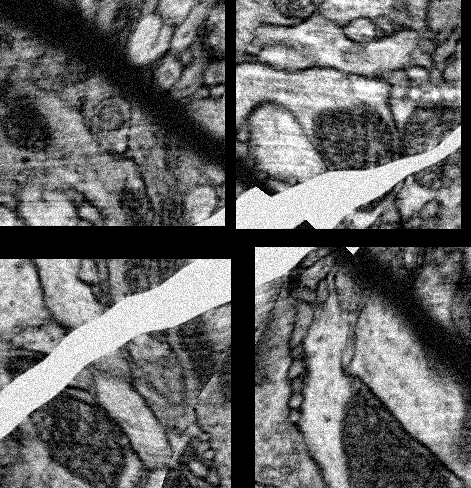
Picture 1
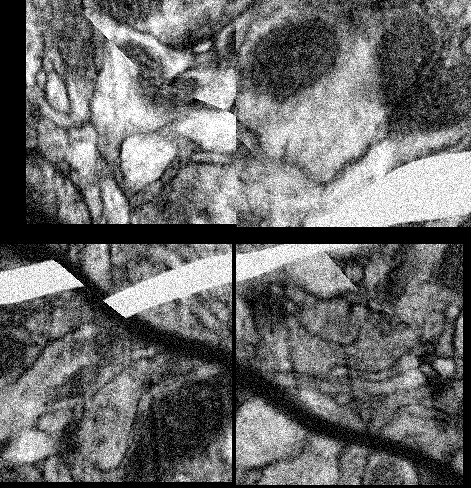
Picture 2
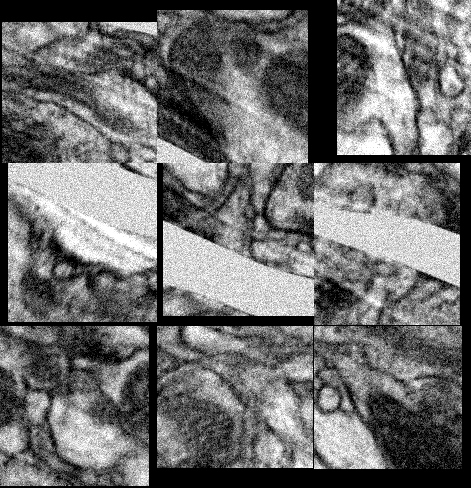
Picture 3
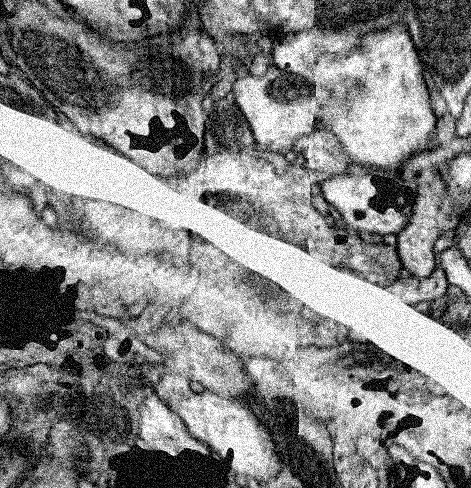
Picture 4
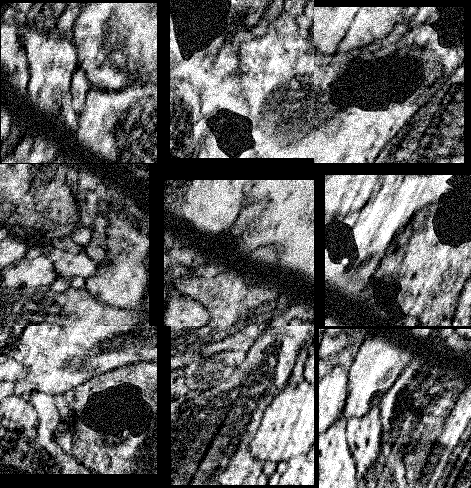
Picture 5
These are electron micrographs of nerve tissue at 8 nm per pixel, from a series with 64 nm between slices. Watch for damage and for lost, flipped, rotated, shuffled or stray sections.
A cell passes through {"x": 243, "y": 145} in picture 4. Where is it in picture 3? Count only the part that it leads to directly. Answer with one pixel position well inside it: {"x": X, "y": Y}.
{"x": 40, "y": 443}

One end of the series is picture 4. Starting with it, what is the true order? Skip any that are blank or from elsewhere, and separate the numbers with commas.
4, 2, 3, 5, 1

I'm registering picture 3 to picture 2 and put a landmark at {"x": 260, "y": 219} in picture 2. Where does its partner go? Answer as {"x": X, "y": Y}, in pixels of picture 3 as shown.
{"x": 349, "y": 255}

